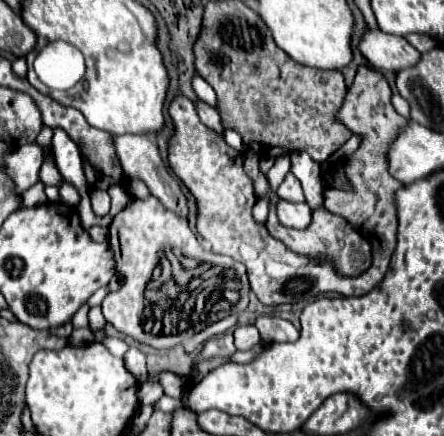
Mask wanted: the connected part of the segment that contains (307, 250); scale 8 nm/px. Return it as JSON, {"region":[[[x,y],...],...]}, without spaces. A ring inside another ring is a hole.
{"region":[[[271,206],[269,220],[267,220],[267,230],[269,230],[269,234],[273,234],[273,238],[281,240],[289,250],[293,250],[297,254],[321,256],[321,258],[333,260],[337,272],[343,274],[343,276],[357,276],[371,266],[371,246],[369,246],[369,242],[365,238],[361,238],[361,234],[355,232],[345,218],[335,216],[325,208],[315,208],[313,210],[313,222],[309,224],[309,230],[297,230],[297,228],[281,226],[279,220],[277,220],[277,214]]]}

